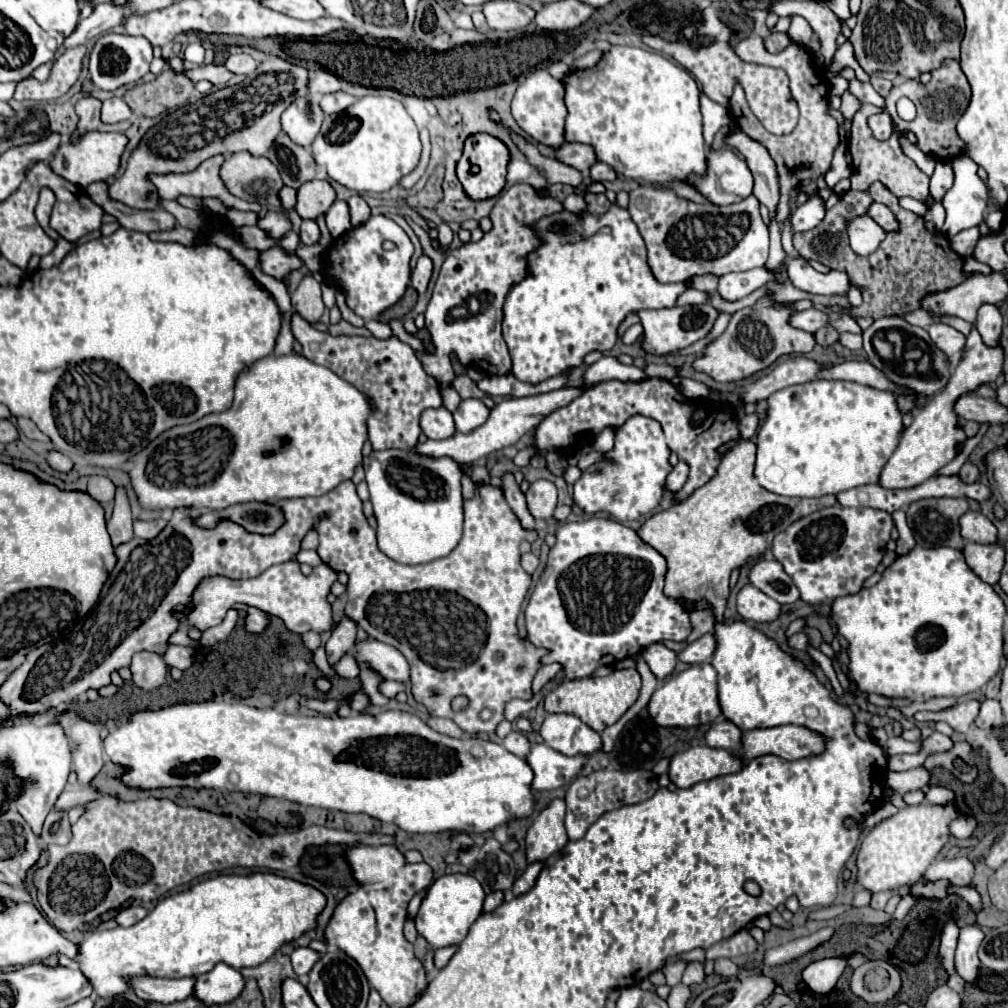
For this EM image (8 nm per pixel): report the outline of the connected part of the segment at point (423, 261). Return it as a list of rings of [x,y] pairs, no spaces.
[[[422,255],[412,271],[412,287],[418,291],[418,293],[424,293],[426,287],[428,287],[428,281],[430,281],[430,275],[432,275],[432,261]]]

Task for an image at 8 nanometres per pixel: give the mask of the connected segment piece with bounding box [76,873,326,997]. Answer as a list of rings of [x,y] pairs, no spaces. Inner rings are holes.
[[[250,873],[250,875],[218,875],[192,885],[182,893],[174,893],[162,901],[136,925],[116,927],[110,931],[94,931],[80,943],[80,957],[76,957],[78,969],[94,985],[94,993],[100,997],[114,997],[128,991],[128,979],[134,975],[152,977],[196,977],[208,973],[218,961],[234,969],[262,965],[282,945],[296,941],[300,935],[318,927],[318,915],[326,907],[326,895],[308,883],[300,883],[274,873]]]

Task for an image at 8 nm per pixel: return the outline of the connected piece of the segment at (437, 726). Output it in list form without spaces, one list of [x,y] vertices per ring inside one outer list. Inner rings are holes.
[[[430,717],[428,719],[428,727],[438,731],[438,733],[444,733],[444,735],[450,735],[450,737],[456,737],[460,739],[464,735],[464,731],[450,719],[438,719],[438,717]]]

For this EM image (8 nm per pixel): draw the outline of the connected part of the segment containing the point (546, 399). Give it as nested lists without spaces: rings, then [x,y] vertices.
[[[580,385],[580,387],[562,387],[556,391],[548,391],[548,393],[540,393],[540,395],[530,395],[530,397],[508,397],[504,399],[500,405],[496,405],[490,413],[490,417],[486,419],[484,425],[480,425],[480,429],[464,435],[464,433],[454,433],[448,439],[442,441],[426,441],[422,445],[416,447],[418,453],[430,455],[430,457],[442,457],[448,455],[454,461],[462,463],[462,465],[470,465],[476,463],[482,457],[488,457],[504,447],[514,445],[522,435],[526,435],[530,429],[534,429],[546,415],[550,415],[552,411],[566,407],[568,403],[572,403],[576,397],[580,397],[588,387]]]

